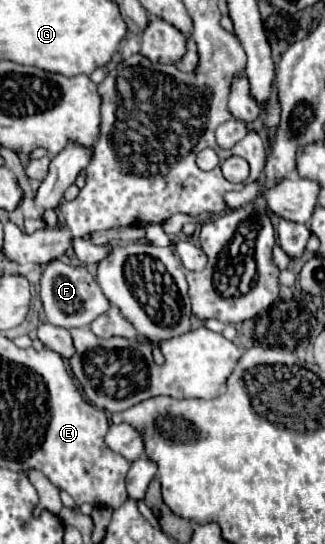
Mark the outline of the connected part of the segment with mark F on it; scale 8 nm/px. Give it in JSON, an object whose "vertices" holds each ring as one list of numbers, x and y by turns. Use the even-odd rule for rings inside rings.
{"vertices":[[63,261,47,263,39,285,41,285,39,297,41,297,47,321,57,327,63,327,63,329,89,327,99,315,103,315,111,307,109,299,103,295,99,283,97,283,97,279,85,267,69,265]]}

